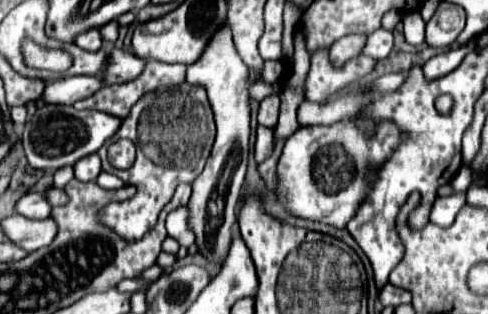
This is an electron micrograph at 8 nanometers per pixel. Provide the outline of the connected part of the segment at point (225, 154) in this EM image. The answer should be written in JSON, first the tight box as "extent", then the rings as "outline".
{"extent":[187,25,249,261],"outline":[[[225,25],[225,31],[221,31],[221,35],[217,35],[213,43],[209,43],[209,51],[205,51],[205,55],[201,55],[197,63],[187,67],[187,83],[205,87],[217,123],[217,137],[213,151],[207,159],[203,173],[193,181],[193,195],[189,201],[191,223],[197,235],[199,251],[211,261],[221,261],[227,257],[231,245],[231,227],[237,219],[235,211],[241,197],[241,187],[247,169],[247,153],[249,153],[247,65],[235,51],[229,25]]]}

